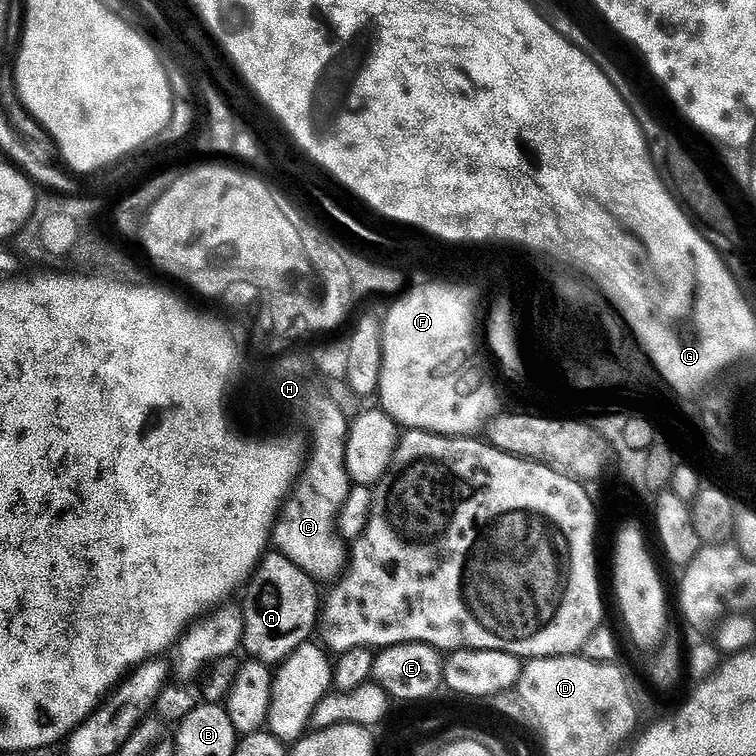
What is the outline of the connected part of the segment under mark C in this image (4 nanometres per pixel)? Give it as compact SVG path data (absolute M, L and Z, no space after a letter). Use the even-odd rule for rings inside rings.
M337 466L333 472L312 472L306 476L293 487L272 529L271 543L275 551L290 558L294 566L301 568L313 580L335 581L346 568L346 540L340 533L339 523L341 508L347 502L350 489L348 470Z

